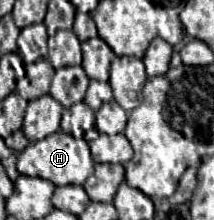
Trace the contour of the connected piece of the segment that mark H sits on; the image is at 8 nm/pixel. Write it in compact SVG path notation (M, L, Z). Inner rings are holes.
M56 131L42 141L30 143L18 155L18 165L16 165L22 175L42 177L52 181L54 185L72 185L72 183L82 185L90 177L90 173L94 172L94 166L87 141L84 138L76 139L64 131Z

